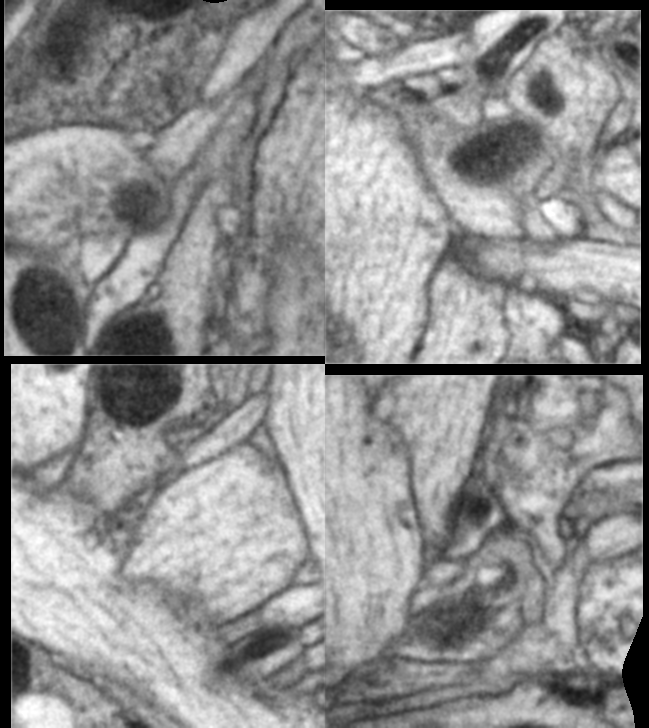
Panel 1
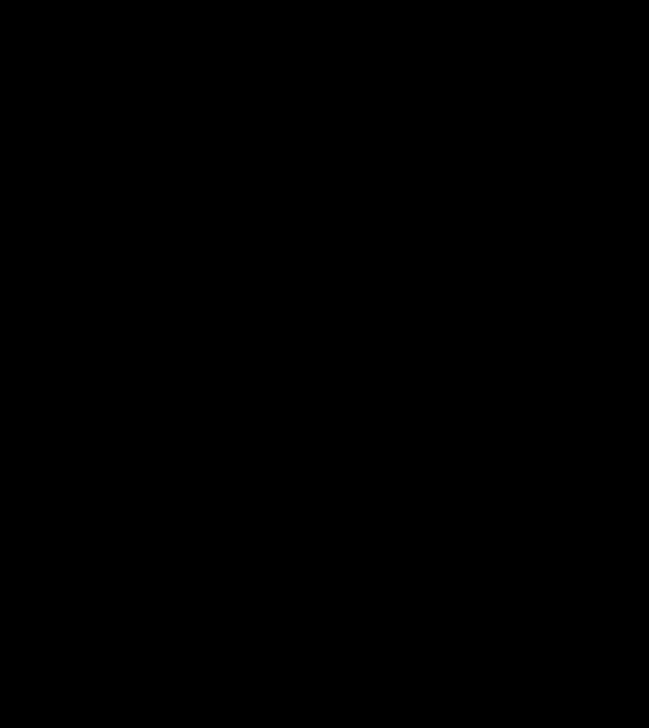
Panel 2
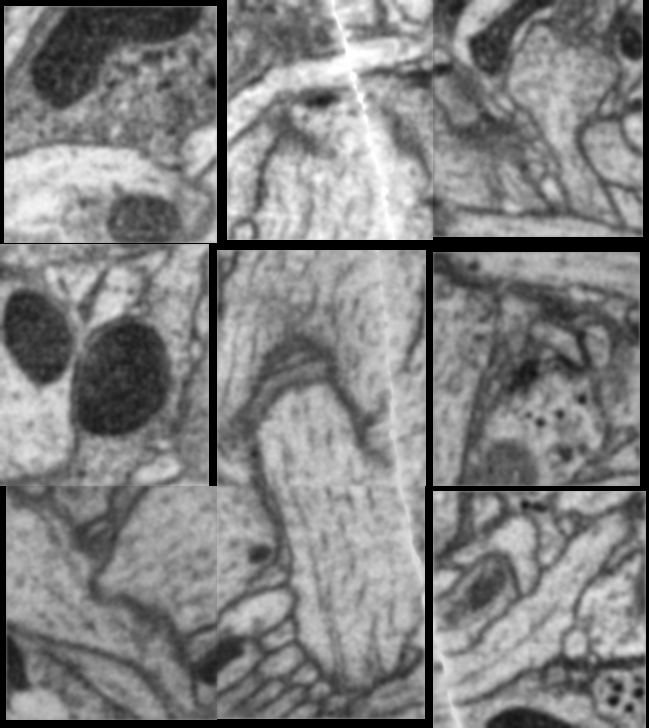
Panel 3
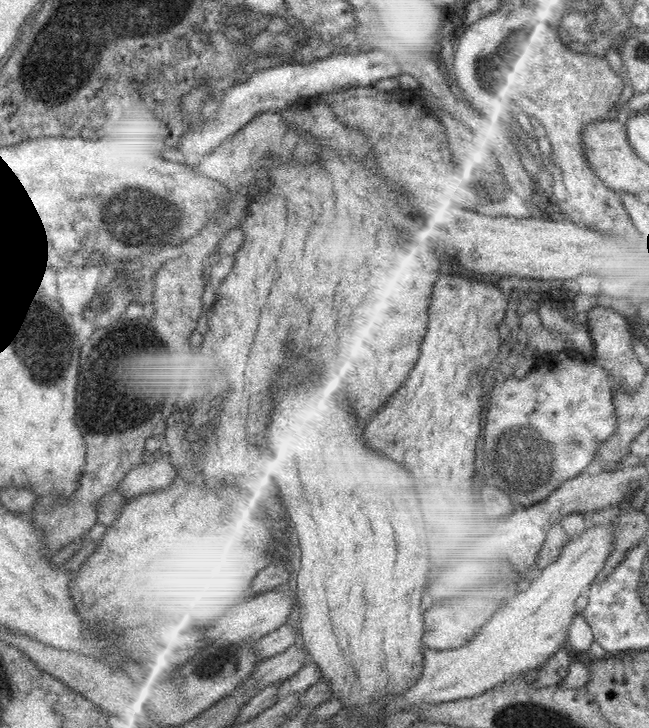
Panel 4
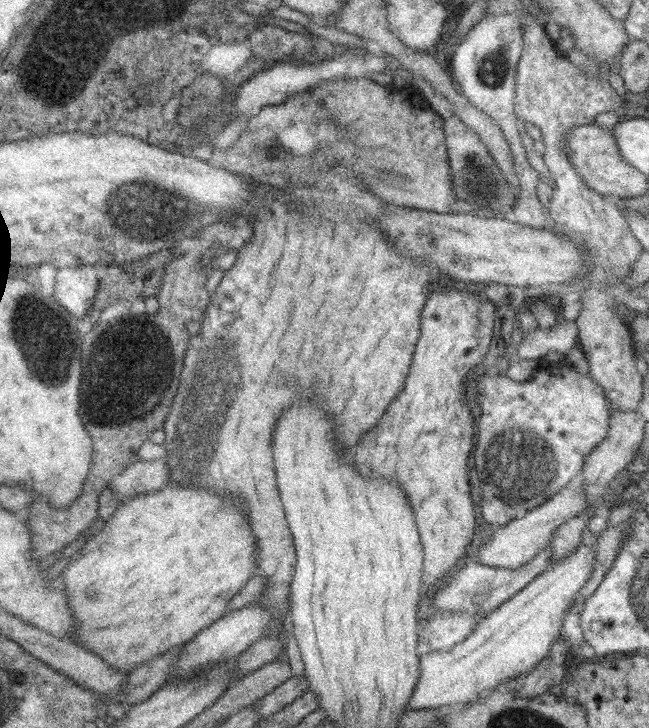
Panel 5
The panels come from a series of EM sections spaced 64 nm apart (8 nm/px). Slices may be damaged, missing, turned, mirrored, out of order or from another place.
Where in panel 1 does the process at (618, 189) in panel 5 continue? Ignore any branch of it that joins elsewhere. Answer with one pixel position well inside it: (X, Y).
(623, 174)

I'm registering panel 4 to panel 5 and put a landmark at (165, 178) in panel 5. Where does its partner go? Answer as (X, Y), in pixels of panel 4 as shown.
(162, 184)

